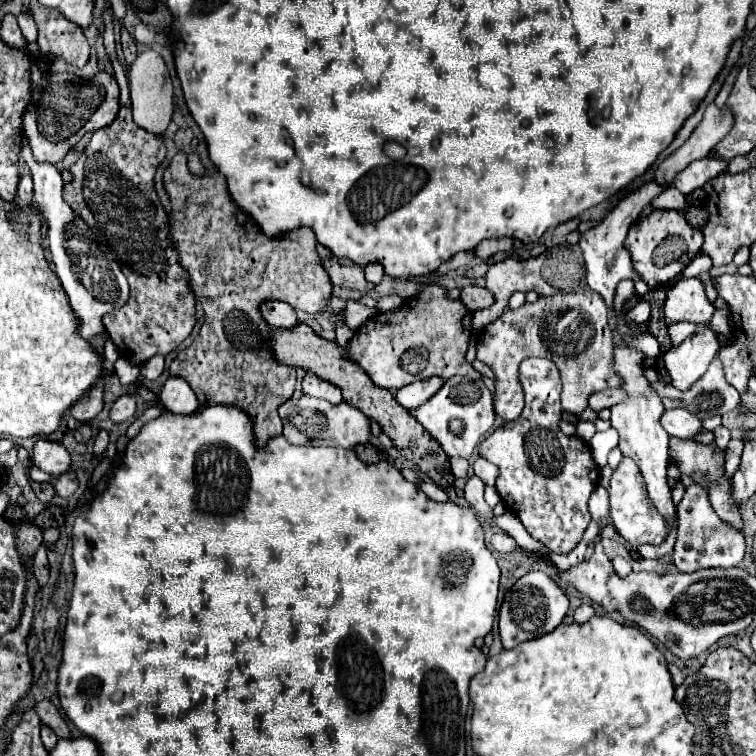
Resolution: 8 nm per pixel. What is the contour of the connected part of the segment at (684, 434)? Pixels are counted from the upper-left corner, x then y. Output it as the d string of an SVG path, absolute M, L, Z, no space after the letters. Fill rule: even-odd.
M684 409L666 411L662 415L660 423L670 435L682 437L682 439L693 438L702 429L702 421L698 421L696 415L692 415L690 411L684 411Z

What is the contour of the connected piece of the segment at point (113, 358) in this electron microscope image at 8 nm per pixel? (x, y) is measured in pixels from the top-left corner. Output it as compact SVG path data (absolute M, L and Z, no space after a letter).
M106 339L106 343L104 343L104 359L106 359L106 365L112 369L114 367L114 363L118 361L118 349L116 349L116 345L110 341L110 339Z

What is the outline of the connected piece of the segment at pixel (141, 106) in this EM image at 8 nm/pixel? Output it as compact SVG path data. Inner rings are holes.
M150 49L140 53L128 67L128 81L130 81L132 115L134 115L136 125L146 129L148 133L154 133L154 135L164 133L172 119L174 105L172 105L172 83L170 83L168 69L166 69L162 57ZM152 79L154 79L154 85L152 85Z

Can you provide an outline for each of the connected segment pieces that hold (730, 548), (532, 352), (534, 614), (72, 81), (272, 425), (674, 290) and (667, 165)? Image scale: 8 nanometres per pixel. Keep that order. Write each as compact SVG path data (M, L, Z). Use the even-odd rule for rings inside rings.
M692 485L686 489L682 501L678 503L678 537L672 551L672 563L682 573L692 573L706 567L738 567L744 559L744 535L726 527L714 509L702 487Z
M586 289L576 295L538 297L536 303L524 303L520 309L506 309L494 323L482 329L476 359L490 365L496 375L496 413L504 421L514 421L524 407L522 385L518 381L518 365L522 359L552 359L562 377L562 409L580 415L588 407L590 393L606 389L606 379L614 375L610 369L612 347L614 335L608 307L596 291Z
M542 571L526 573L506 593L500 607L500 639L502 639L504 649L512 649L522 641L554 631L562 623L566 611L568 611L568 599L554 579L550 579Z
M96 73L92 79L80 79L76 75L60 75L60 77L64 77L66 83L48 81L44 85L44 89L40 91L40 95L28 101L28 107L26 107L24 115L22 115L24 137L28 139L28 145L30 145L32 155L34 155L36 161L58 163L84 137L84 133L98 131L100 127L112 123L116 113L118 113L118 83L116 83L116 79L112 75Z
M178 151L170 165L164 171L164 189L172 203L170 213L170 233L168 239L178 251L178 263L184 267L190 279L190 289L194 291L198 303L204 309L204 323L200 327L198 337L192 345L178 353L170 363L170 375L184 379L196 393L200 405L234 405L246 411L254 423L256 445L264 447L270 437L282 435L282 421L276 413L278 405L292 397L296 385L296 369L288 365L276 363L272 351L268 347L268 339L272 329L260 317L260 303L270 299L280 299L290 303L294 309L304 313L320 313L324 311L330 295L332 283L330 277L316 253L316 237L312 229L300 227L290 231L282 239L266 237L254 219L246 215L228 195L226 179L218 173L206 173L202 177L192 175L186 165L186 153Z
M686 279L678 281L668 289L664 299L664 317L672 323L690 321L690 323L704 323L708 325L714 315L714 305L704 295L702 281Z
M708 105L702 123L692 131L690 139L658 165L656 183L672 181L672 177L680 173L684 167L688 167L692 161L710 155L714 145L720 139L724 139L724 135L728 135L730 129L732 129L732 111L728 111L728 107Z

